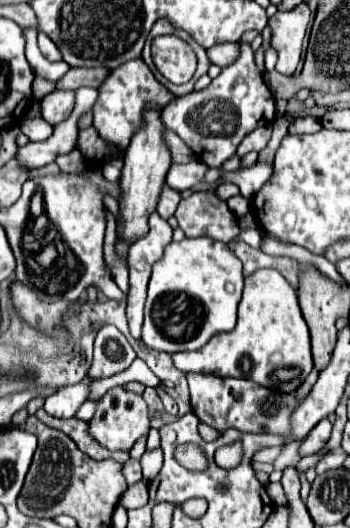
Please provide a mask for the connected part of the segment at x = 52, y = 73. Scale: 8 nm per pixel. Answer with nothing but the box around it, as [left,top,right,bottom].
[26,49,68,81]

